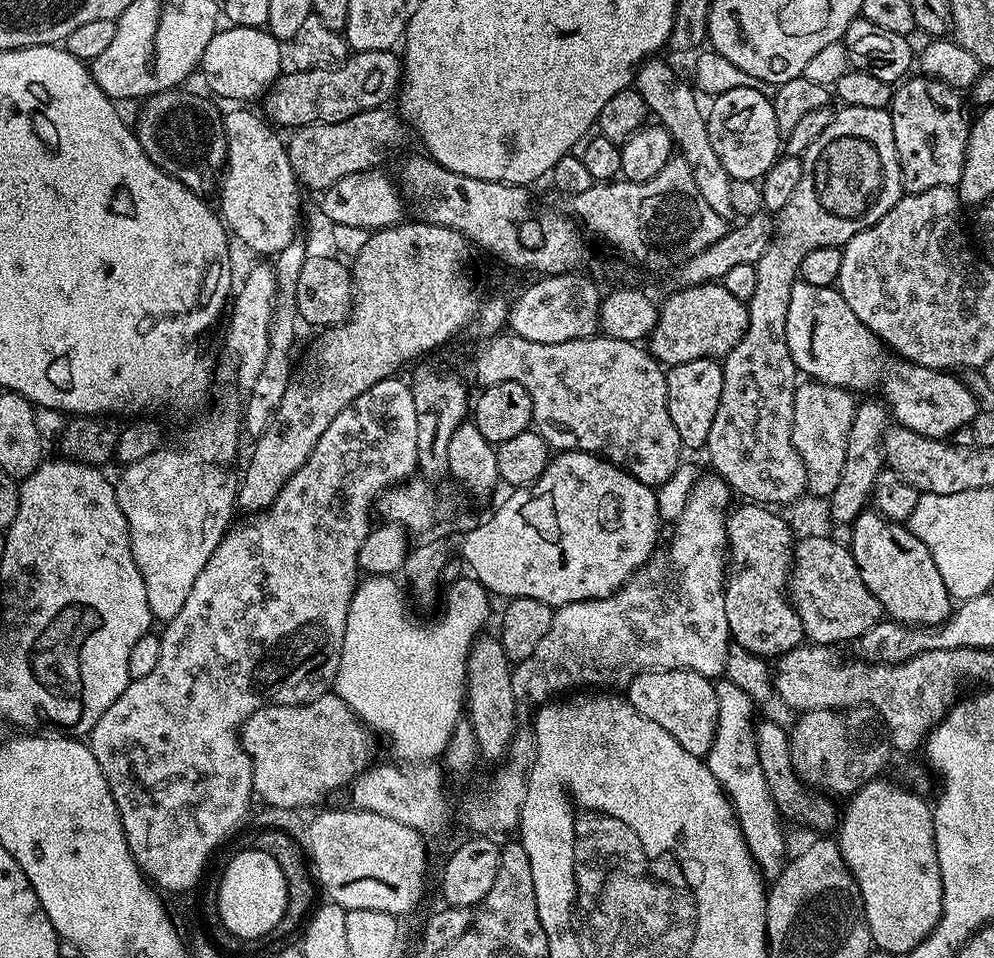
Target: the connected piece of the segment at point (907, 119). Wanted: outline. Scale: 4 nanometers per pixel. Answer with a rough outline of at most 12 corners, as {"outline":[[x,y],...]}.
{"outline":[[923,74],[893,91],[905,193],[959,185],[963,95]]}

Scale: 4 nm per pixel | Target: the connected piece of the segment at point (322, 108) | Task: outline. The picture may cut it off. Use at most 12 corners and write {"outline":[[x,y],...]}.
{"outline":[[395,51],[285,71],[262,112],[287,130],[395,101]]}

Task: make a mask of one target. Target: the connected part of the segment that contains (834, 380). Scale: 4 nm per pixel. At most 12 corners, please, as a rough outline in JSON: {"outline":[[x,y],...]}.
{"outline":[[793,284],[797,373],[879,395],[942,440],[978,409],[959,375],[911,364],[835,286]]}

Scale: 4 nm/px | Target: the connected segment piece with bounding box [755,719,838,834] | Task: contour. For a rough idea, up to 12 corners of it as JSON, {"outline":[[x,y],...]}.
{"outline":[[755,725],[766,786],[785,821],[816,834],[838,828],[831,795],[792,768],[789,729]]}

